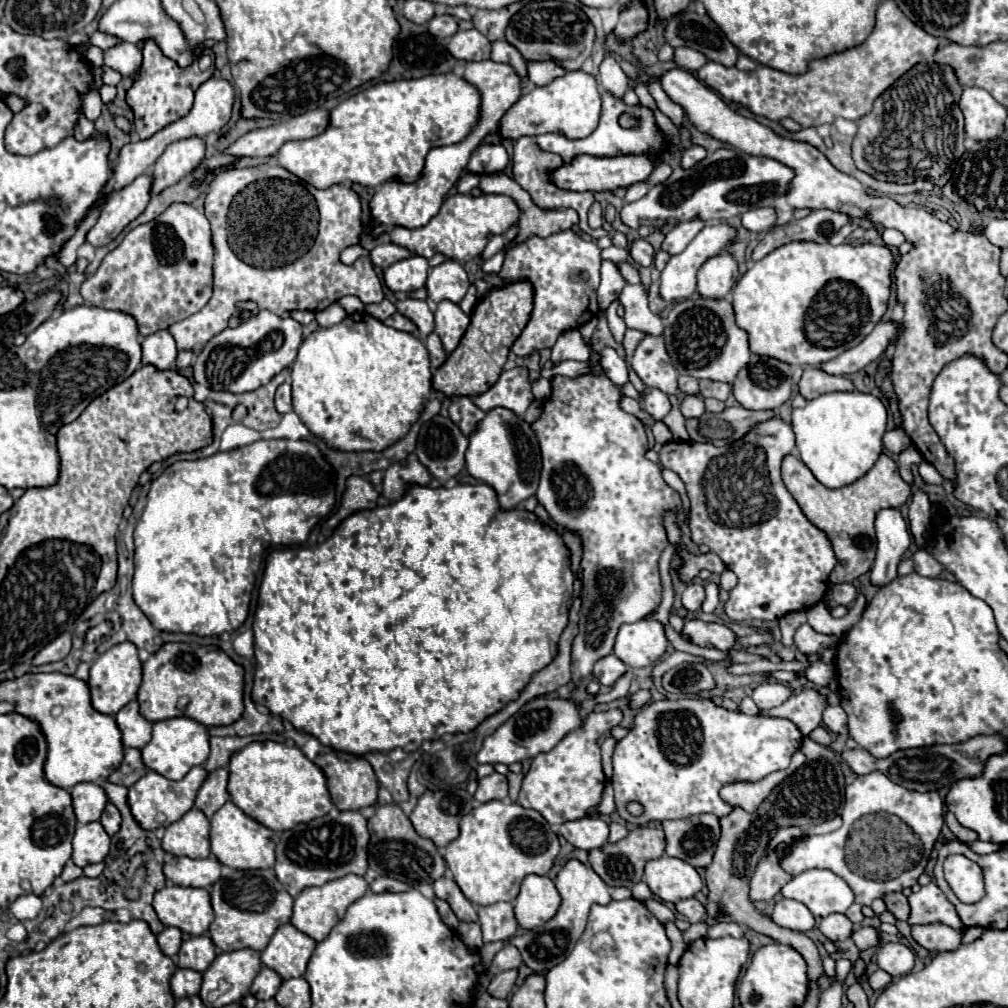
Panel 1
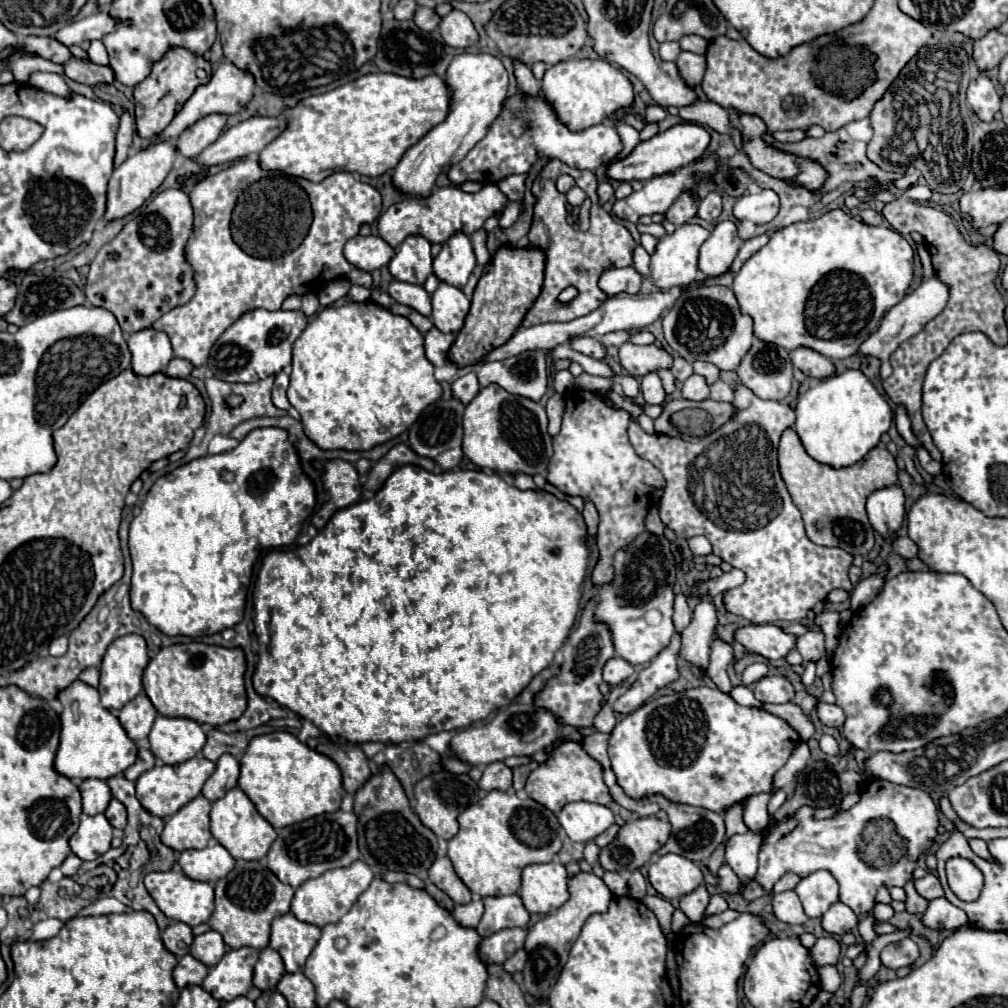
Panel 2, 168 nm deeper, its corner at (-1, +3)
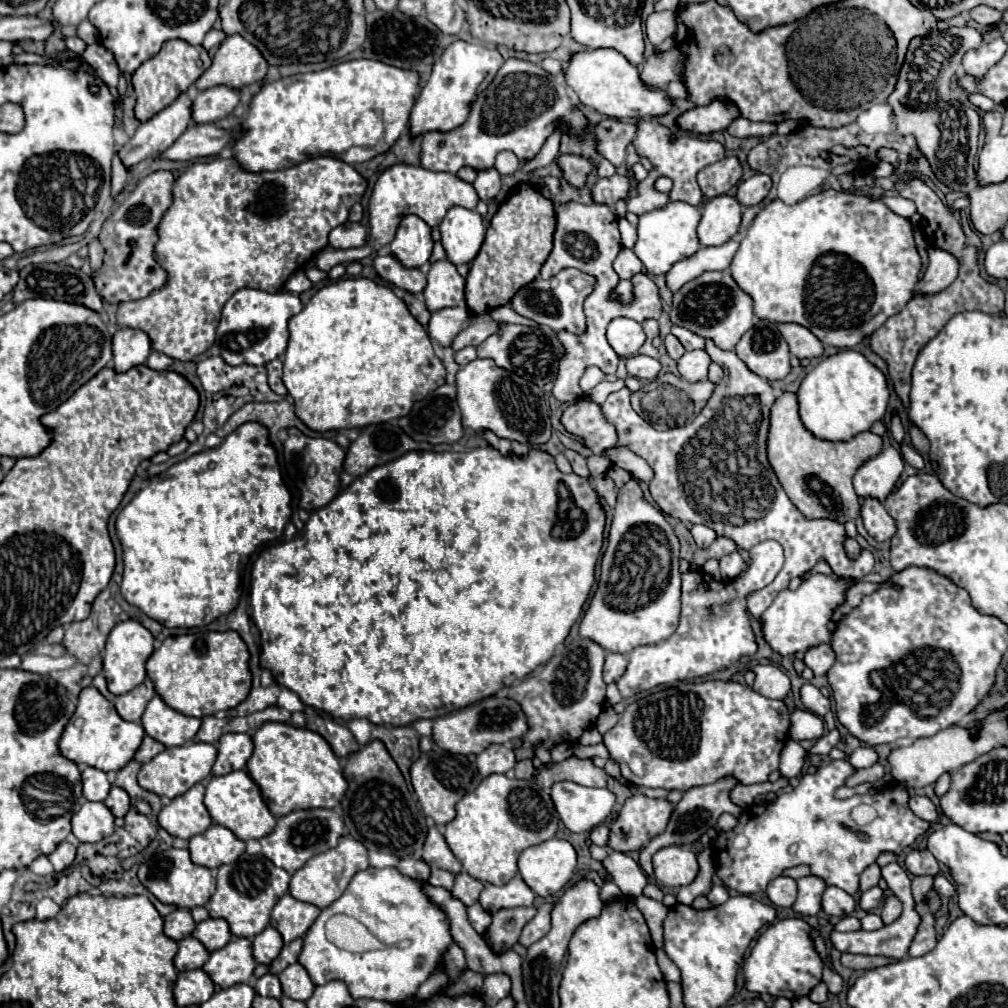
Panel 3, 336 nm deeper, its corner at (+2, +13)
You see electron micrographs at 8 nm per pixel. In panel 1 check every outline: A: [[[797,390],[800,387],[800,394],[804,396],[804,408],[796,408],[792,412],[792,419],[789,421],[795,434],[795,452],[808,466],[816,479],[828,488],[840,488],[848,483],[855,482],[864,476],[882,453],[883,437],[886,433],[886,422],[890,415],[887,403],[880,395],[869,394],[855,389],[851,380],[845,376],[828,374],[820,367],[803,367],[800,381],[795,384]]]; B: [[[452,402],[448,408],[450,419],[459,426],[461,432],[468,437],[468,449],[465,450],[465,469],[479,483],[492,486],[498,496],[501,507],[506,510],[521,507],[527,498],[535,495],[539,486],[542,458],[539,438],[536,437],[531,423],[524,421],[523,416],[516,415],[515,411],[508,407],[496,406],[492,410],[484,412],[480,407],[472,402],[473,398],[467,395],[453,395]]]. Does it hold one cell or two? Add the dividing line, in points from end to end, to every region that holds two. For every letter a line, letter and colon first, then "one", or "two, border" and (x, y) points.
A: two, border (854, 389), (829, 390), (804, 401)
B: two, border (486, 412), (475, 424), (468, 436)

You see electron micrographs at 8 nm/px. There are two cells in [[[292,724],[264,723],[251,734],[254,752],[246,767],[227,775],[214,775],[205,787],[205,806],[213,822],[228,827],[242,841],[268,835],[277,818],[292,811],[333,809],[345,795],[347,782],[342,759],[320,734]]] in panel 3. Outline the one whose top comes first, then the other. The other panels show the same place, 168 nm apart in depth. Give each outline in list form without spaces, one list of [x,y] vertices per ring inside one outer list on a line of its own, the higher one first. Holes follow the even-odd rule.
[[[292,722],[264,723],[251,734],[254,752],[246,764],[252,779],[259,785],[262,798],[274,817],[312,808],[333,809],[347,790],[342,759],[335,755],[320,734],[311,729],[292,727]]]
[[[240,769],[227,775],[214,775],[205,787],[204,801],[208,813],[215,824],[224,825],[242,841],[260,839],[272,832],[277,817],[272,815],[262,798],[261,789],[252,779],[248,770]]]

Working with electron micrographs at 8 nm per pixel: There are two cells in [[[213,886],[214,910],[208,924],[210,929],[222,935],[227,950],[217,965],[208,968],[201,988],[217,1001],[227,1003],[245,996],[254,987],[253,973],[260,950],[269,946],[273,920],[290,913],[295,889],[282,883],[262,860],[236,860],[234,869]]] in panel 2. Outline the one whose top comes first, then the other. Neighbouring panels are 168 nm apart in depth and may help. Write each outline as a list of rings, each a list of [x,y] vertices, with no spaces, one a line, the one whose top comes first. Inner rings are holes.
[[[236,860],[234,869],[213,886],[214,910],[208,924],[210,929],[222,935],[227,949],[266,949],[273,920],[290,913],[291,900],[295,896],[295,889],[282,883],[262,860]]]
[[[253,947],[227,949],[219,963],[208,968],[201,988],[222,1003],[245,996],[254,987],[253,973],[259,955],[260,950]]]

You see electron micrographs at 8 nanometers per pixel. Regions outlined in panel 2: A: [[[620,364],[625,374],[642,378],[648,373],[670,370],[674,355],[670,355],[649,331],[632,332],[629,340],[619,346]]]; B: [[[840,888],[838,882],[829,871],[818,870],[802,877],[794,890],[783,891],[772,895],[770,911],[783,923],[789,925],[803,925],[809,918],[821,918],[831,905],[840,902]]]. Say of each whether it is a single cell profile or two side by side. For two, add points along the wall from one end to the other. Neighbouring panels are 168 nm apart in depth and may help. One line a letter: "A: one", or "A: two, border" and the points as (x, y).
A: two, border (628, 342), (642, 343), (656, 343)
B: two, border (794, 890), (804, 912), (809, 917)

